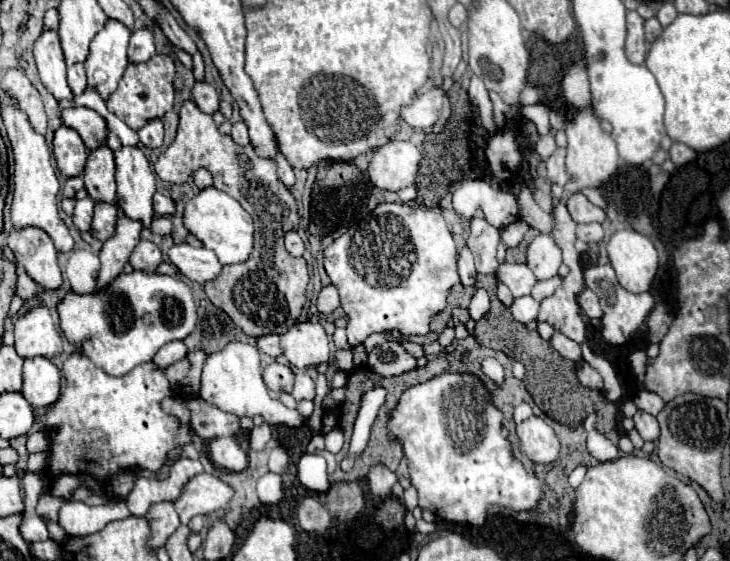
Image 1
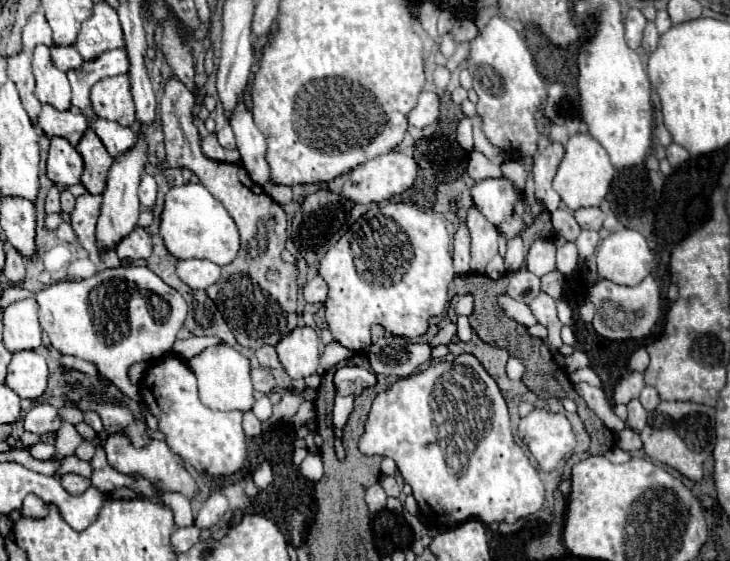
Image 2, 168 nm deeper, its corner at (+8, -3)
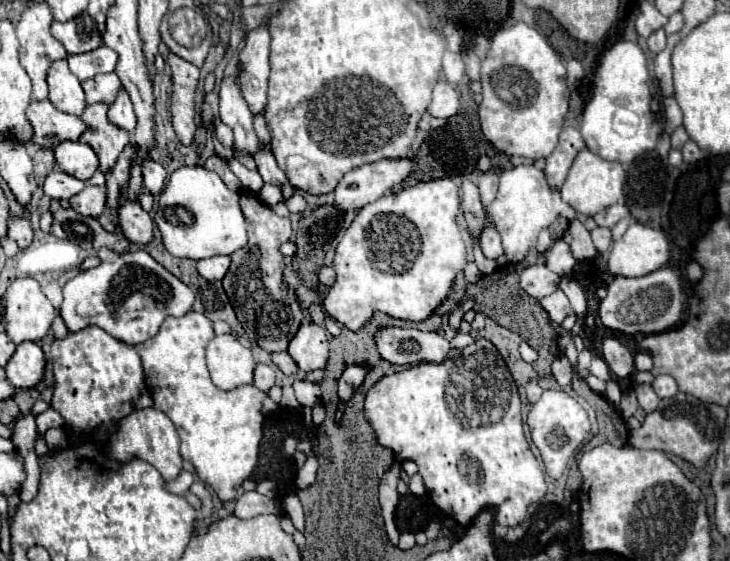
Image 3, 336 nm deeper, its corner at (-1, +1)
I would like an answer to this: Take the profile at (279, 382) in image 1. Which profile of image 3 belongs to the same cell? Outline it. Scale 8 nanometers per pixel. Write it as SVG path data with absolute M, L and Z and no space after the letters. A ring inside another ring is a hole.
M256 365L254 369L254 387L258 387L260 391L268 391L276 381L274 369L268 365Z

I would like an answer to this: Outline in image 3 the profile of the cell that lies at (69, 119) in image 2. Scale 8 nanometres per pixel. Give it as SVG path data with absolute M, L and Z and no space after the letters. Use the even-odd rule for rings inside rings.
M48 99L32 101L26 109L26 119L34 129L30 141L40 149L56 149L64 141L78 141L86 131L86 123L80 117L58 111Z

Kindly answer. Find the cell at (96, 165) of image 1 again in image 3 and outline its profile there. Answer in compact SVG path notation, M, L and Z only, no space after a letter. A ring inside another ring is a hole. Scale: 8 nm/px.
M92 103L80 115L80 119L86 123L86 131L80 135L80 143L88 143L96 151L102 171L108 171L114 165L114 159L118 159L122 147L130 143L130 133L110 123L106 111L106 103Z

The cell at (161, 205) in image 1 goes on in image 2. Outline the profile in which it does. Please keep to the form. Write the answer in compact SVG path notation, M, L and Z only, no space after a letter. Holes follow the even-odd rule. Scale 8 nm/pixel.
M143 175L141 185L139 185L139 199L141 199L143 207L151 209L155 205L155 191L157 191L155 179L151 175Z

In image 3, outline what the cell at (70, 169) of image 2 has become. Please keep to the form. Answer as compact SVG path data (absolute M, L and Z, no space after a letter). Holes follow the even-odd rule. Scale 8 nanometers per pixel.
M66 141L54 149L58 167L82 181L88 181L98 169L98 157L90 145L80 141Z

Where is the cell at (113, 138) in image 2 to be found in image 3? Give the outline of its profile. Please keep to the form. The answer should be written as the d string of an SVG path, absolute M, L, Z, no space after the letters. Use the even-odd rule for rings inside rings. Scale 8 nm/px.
M124 87L118 91L116 101L110 105L108 119L110 119L112 123L118 123L118 127L126 129L128 133L132 133L132 131L136 129L136 115L134 115L134 107L132 107L130 95L128 95L128 91L126 91Z

